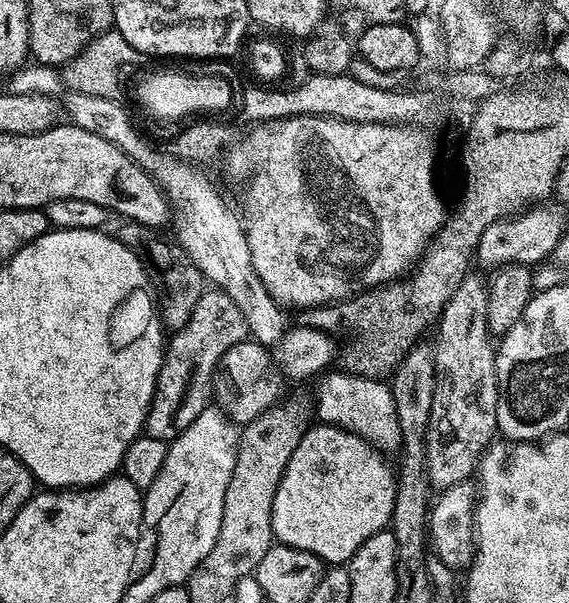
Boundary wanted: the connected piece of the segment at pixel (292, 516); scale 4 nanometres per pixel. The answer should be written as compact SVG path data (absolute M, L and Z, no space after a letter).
M318 422L315 425L315 428L307 427L303 431L300 438L300 446L296 446L296 450L292 450L292 458L288 458L288 466L284 470L284 478L280 478L280 486L276 490L276 498L272 502L272 530L277 543L287 544L298 550L308 550L312 554L316 554L327 565L342 566L352 559L356 554L356 550L360 550L360 546L364 542L368 542L368 538L372 538L372 534L390 528L392 510L396 506L398 481L395 469L386 465L385 458L378 453L381 451L364 437L358 436L354 432L349 432L346 428L339 428L336 424Z

